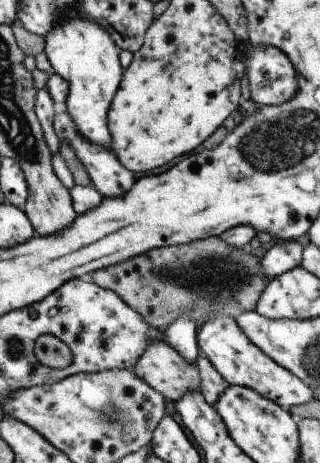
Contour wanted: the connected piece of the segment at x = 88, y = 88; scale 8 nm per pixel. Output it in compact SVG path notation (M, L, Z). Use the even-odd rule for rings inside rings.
M78 18L66 19L63 24L56 25L44 39L44 52L55 75L68 83L66 113L72 117L76 131L88 143L110 149L112 135L108 129L108 113L123 77L116 43L112 42L108 31L104 31L104 27L100 27L98 23Z

